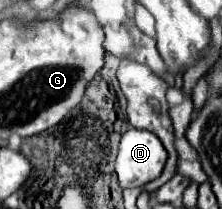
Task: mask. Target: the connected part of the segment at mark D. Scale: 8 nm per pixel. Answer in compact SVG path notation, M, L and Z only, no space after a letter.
M129 129L119 143L117 153L117 177L123 189L143 187L145 183L157 179L165 167L167 151L163 143L151 131Z

